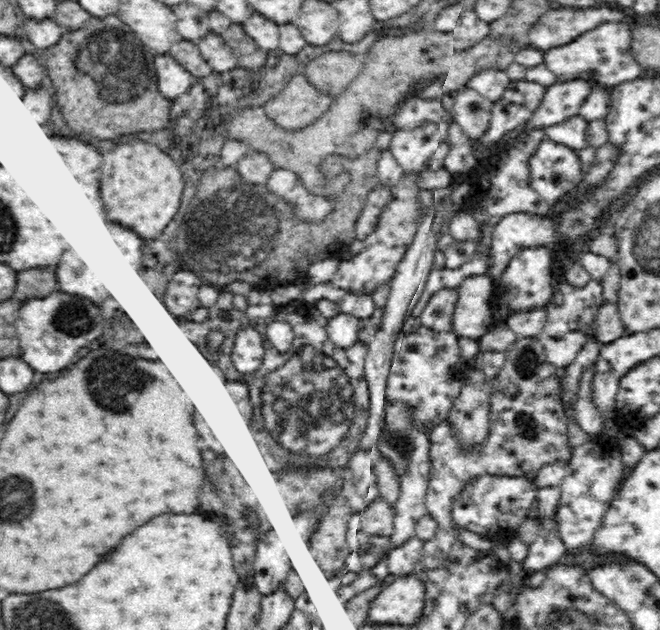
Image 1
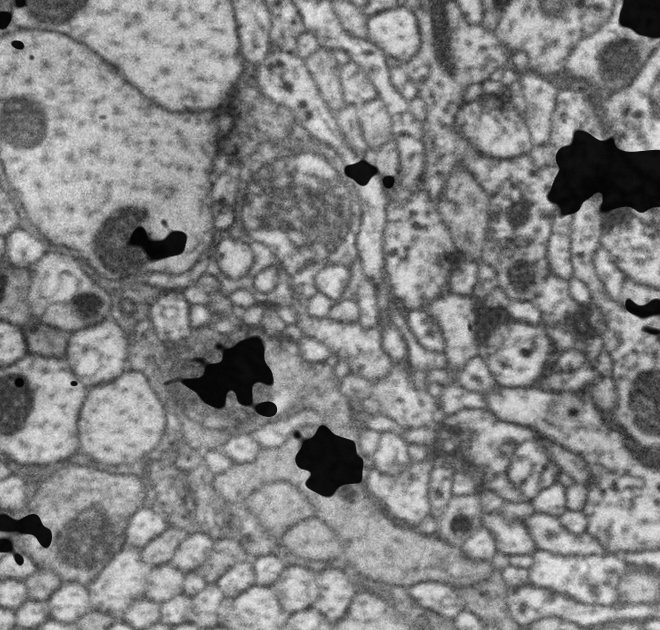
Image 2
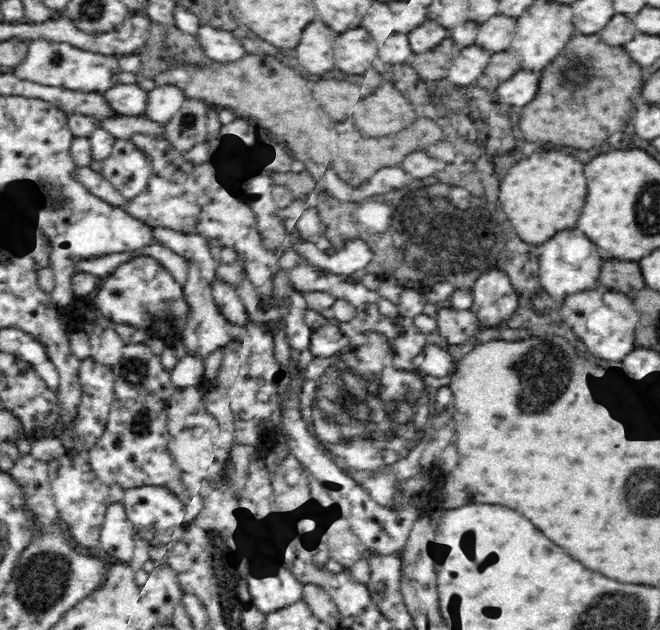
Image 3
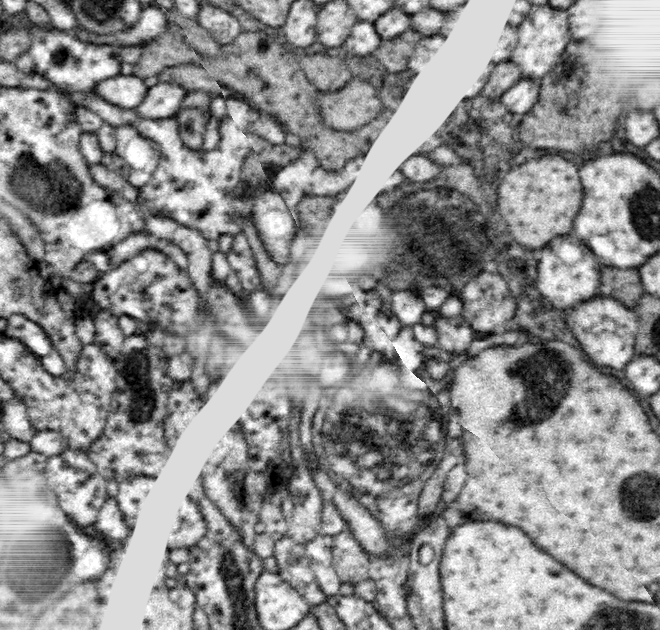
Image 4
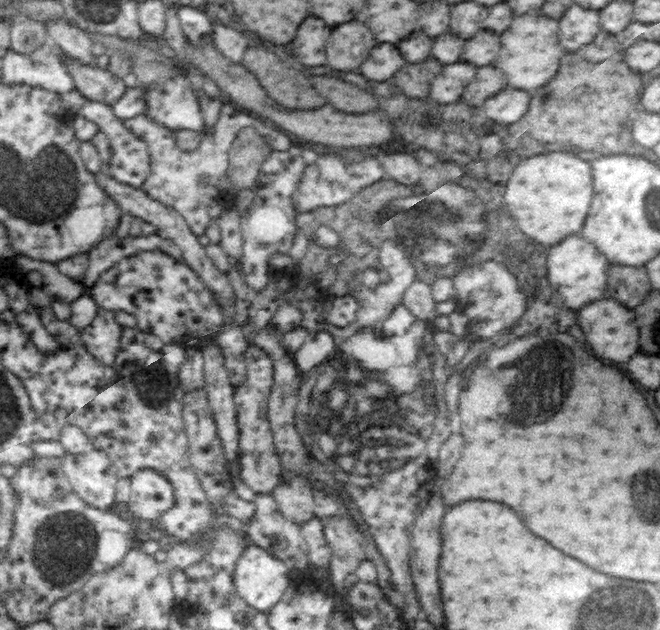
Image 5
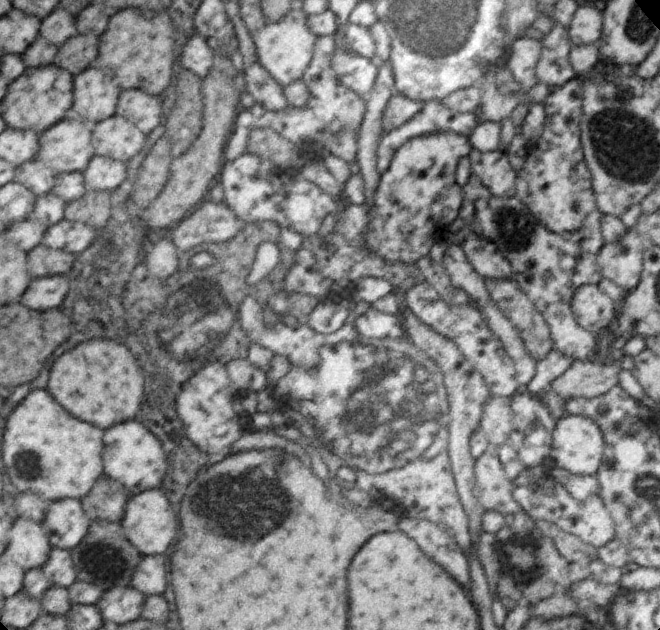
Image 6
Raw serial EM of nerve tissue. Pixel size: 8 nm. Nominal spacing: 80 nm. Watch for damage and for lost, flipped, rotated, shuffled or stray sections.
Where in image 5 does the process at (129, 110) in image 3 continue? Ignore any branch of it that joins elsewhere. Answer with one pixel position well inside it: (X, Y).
(96, 85)

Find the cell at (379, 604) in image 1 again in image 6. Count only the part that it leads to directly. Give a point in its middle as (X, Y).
(578, 446)

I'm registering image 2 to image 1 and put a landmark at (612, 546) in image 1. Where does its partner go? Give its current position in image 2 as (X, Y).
(598, 84)

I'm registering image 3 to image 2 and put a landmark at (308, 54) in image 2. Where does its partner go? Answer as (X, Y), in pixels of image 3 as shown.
(361, 565)

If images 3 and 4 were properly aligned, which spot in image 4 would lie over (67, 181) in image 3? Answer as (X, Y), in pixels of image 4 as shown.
(72, 175)

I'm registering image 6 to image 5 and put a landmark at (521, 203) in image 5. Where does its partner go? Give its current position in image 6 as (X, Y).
(125, 367)

